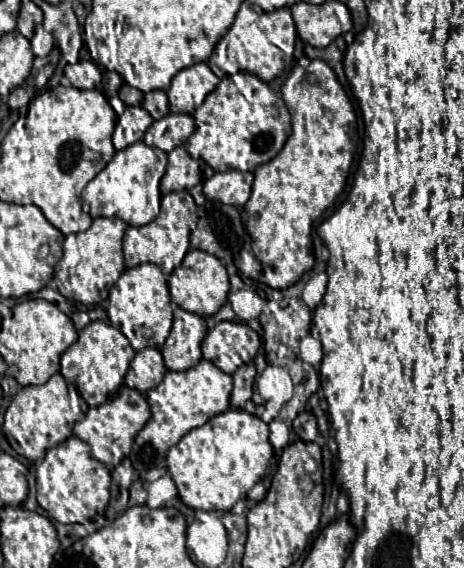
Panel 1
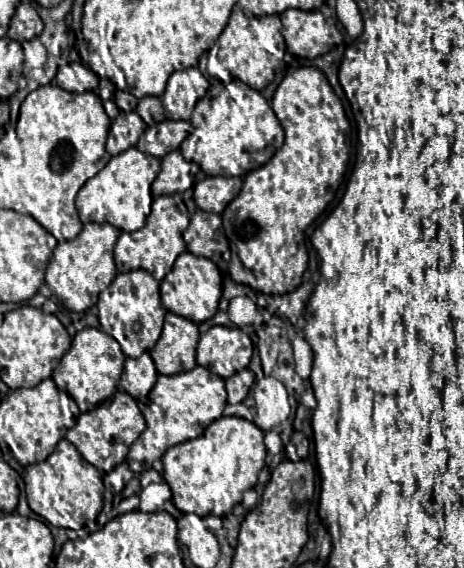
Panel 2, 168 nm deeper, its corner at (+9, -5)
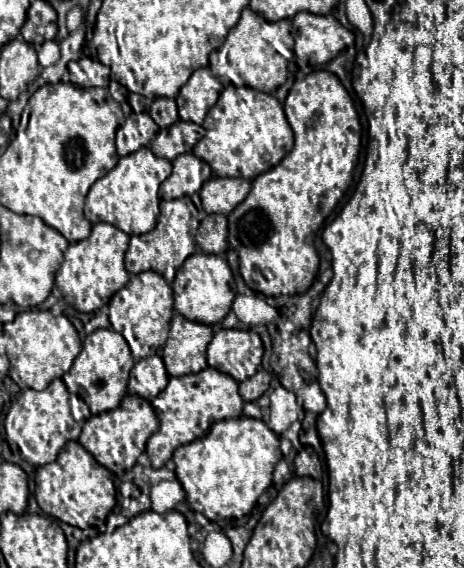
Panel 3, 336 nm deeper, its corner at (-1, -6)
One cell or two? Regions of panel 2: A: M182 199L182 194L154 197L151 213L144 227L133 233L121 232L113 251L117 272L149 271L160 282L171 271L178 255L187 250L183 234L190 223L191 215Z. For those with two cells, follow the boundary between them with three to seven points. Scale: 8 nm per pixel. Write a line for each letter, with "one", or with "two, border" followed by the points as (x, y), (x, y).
A: one

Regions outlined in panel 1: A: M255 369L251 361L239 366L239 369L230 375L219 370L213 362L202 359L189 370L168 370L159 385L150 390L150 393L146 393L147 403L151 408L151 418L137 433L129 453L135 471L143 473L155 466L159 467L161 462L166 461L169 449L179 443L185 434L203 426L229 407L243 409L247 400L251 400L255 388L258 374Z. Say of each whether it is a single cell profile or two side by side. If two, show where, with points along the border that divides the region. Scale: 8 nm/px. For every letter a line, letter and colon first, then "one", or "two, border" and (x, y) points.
A: two, border (232, 375), (232, 390), (229, 396), (230, 406)

